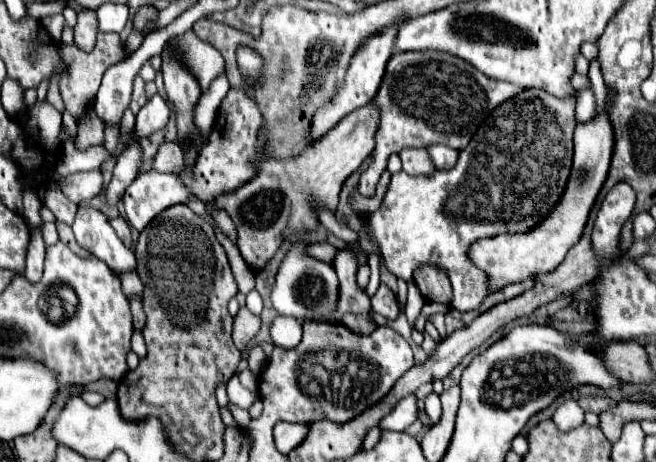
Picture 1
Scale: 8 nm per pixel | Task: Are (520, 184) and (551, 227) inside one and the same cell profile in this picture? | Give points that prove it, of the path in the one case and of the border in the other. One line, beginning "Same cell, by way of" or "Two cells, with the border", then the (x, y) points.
Two cells, with the border (507, 234), (524, 234), (524, 232), (535, 230), (551, 214), (552, 208), (555, 208), (556, 204), (559, 203), (568, 182)

